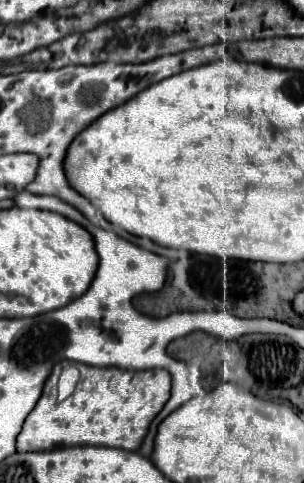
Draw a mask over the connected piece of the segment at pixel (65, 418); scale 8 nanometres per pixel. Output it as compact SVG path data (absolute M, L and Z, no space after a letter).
M64 363L54 365L34 411L26 417L16 441L18 451L44 451L64 445L108 445L136 451L148 433L148 425L170 397L172 377L166 369L128 371L120 367L102 369L82 365L78 367L80 381L74 393L68 399L58 401L56 383L62 367Z

